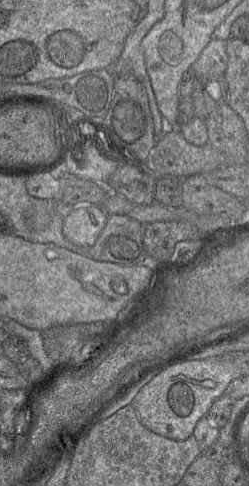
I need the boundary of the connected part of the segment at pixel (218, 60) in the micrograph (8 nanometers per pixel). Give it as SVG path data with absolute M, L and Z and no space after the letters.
M212 38L192 65L195 79L224 77L227 61L226 42Z

